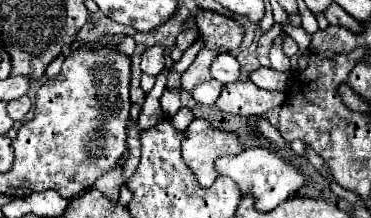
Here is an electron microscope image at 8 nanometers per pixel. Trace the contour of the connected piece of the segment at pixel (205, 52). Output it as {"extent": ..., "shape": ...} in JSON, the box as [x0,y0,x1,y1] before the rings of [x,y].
{"extent":[182,48,218,92],"shape":[[[202,48],[202,50],[198,52],[196,60],[192,62],[192,66],[182,74],[182,88],[184,88],[186,92],[192,92],[196,84],[206,82],[206,80],[212,78],[212,74],[210,74],[210,64],[212,64],[212,60],[214,60],[216,56],[218,56],[218,52],[212,52],[212,50],[208,50],[208,48]]]}

